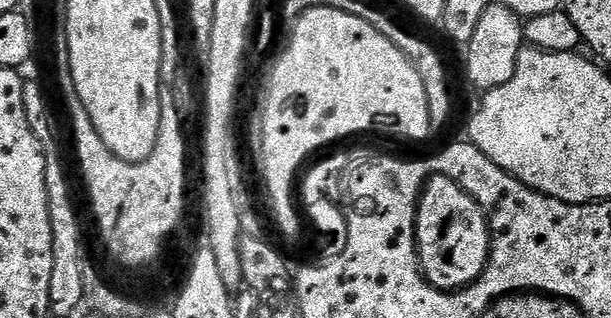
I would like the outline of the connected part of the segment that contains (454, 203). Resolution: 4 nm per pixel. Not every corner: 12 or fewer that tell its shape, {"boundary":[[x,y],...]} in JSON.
{"boundary":[[447,175],[419,196],[419,266],[462,290],[490,256],[489,219]]}

